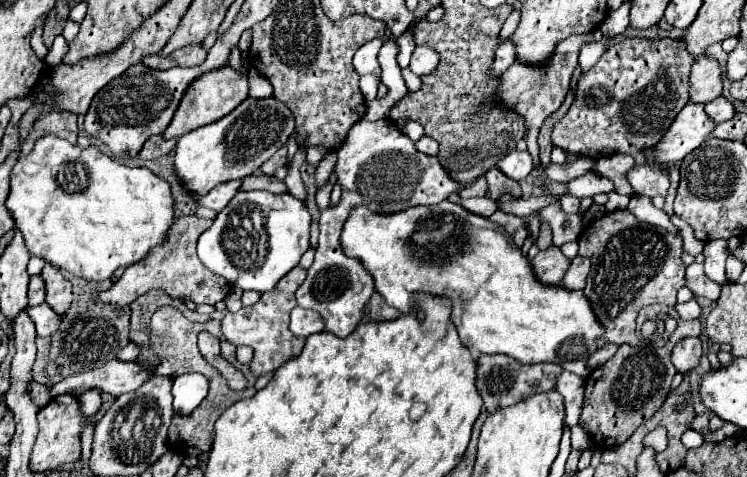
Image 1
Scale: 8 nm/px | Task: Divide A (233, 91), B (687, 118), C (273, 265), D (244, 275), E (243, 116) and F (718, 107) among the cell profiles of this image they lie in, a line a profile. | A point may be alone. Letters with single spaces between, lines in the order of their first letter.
A
B
C D
E
F

